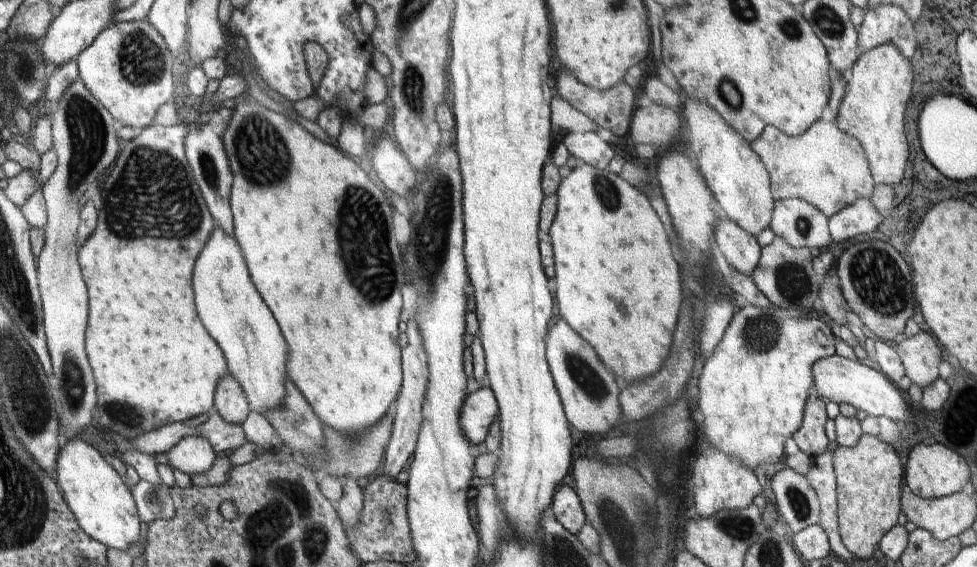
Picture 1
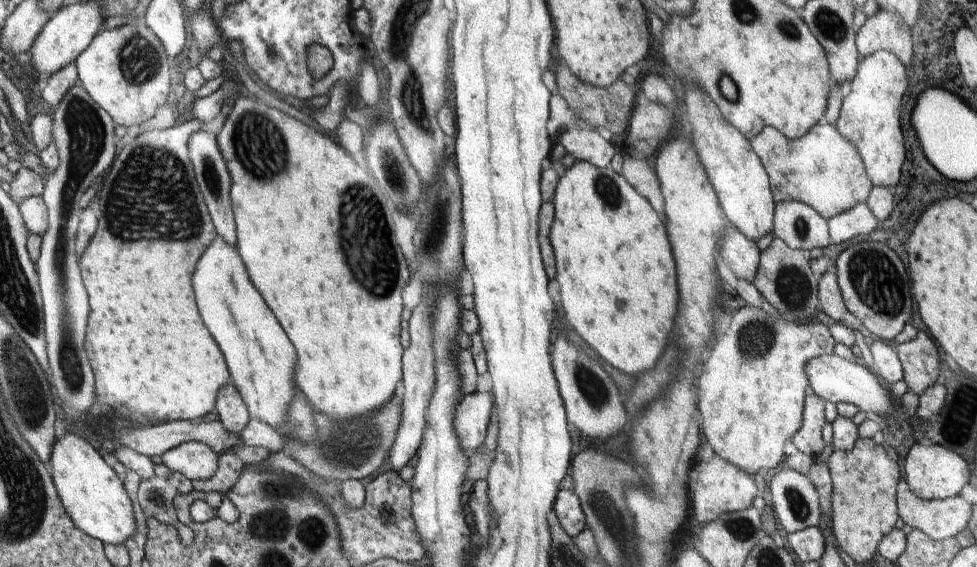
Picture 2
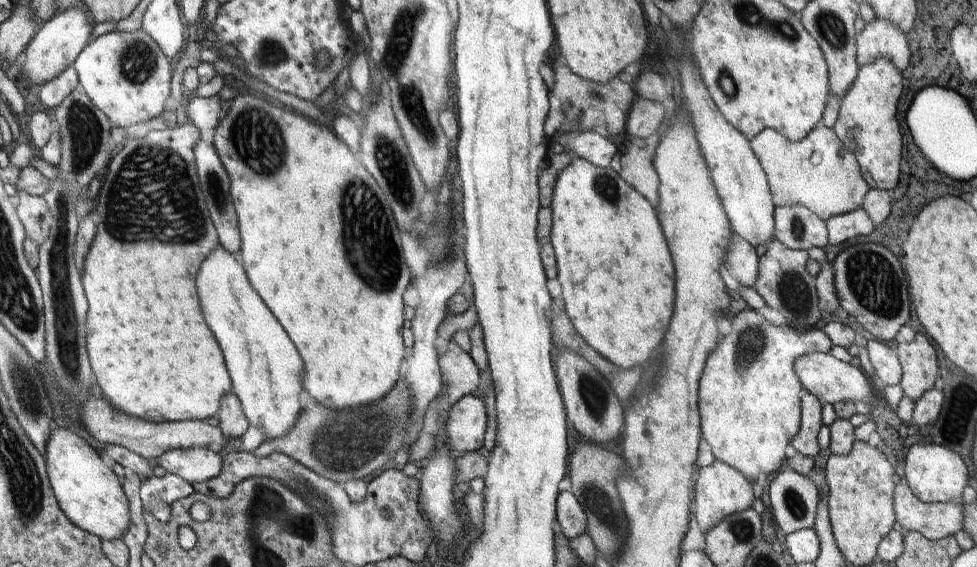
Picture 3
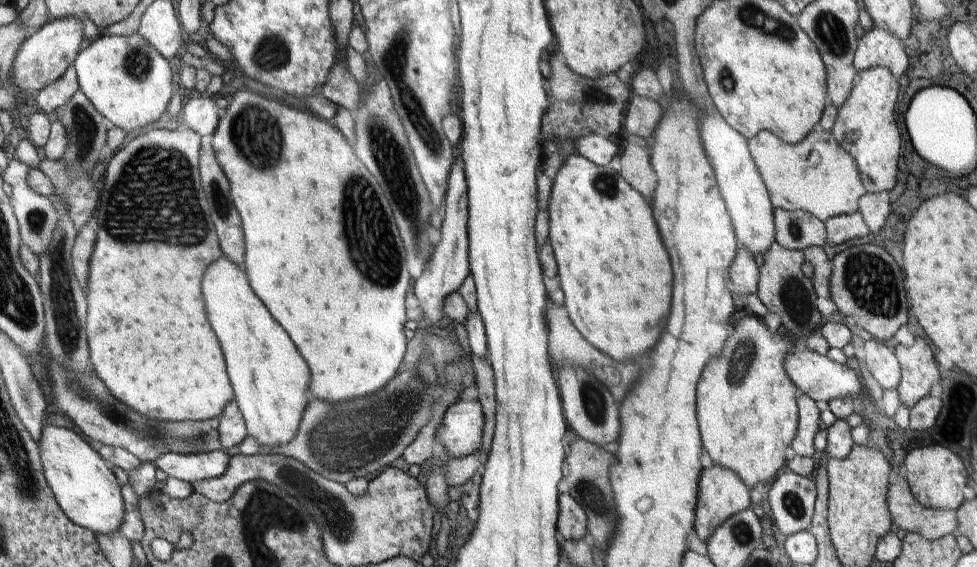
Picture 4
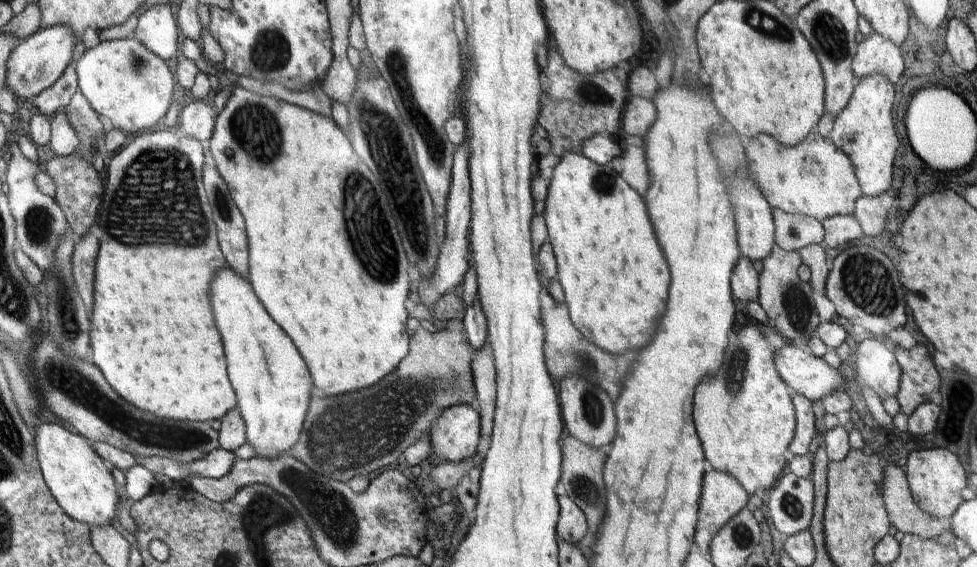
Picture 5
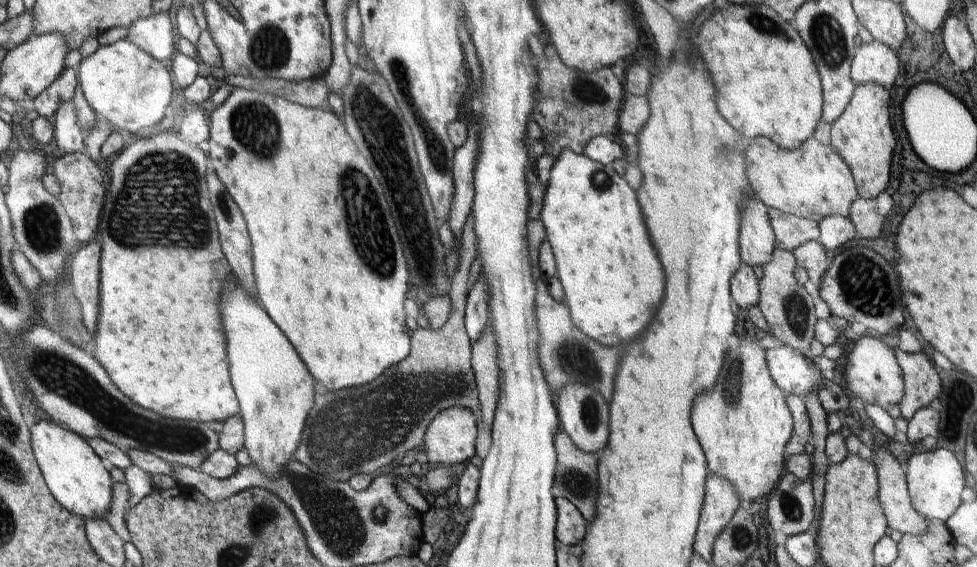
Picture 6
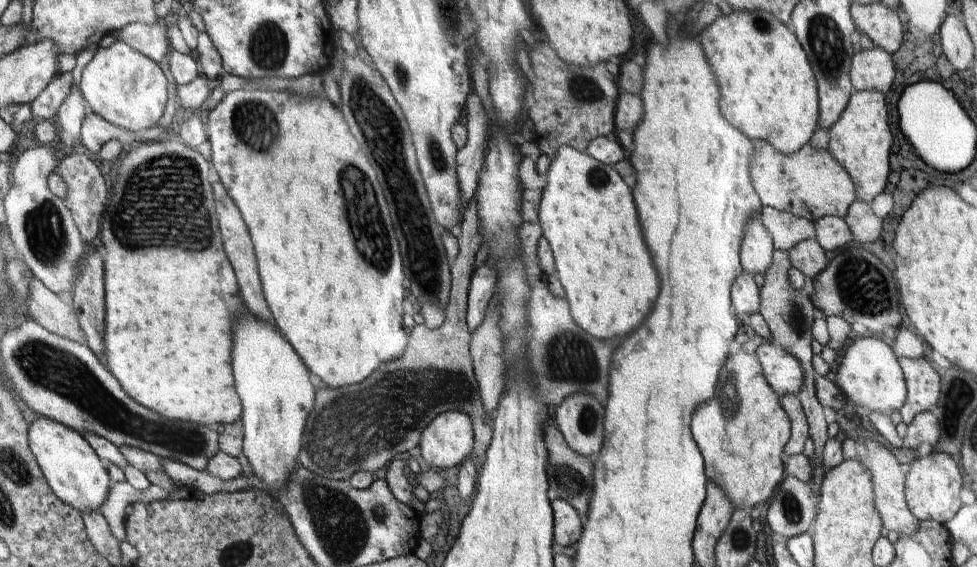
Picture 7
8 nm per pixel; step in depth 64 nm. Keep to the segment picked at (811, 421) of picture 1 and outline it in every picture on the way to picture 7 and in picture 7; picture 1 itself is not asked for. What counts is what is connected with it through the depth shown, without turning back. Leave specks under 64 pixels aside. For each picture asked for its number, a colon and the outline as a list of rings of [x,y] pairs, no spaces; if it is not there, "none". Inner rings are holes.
2: [[[807,394],[803,398],[803,422],[801,422],[801,428],[791,438],[791,444],[799,452],[803,452],[805,456],[811,456],[811,458],[817,458],[825,448],[825,444],[821,440],[821,428],[825,424],[823,406],[825,406],[825,402],[819,396]]]
3: [[[805,390],[801,392],[799,400],[801,400],[801,426],[799,426],[799,432],[791,438],[789,448],[807,458],[813,458],[819,452],[817,432],[823,426],[821,424],[821,408],[823,406],[815,396],[811,396]]]
4: [[[801,392],[797,394],[795,402],[797,402],[797,410],[799,410],[799,420],[797,420],[797,434],[789,446],[789,454],[801,456],[801,458],[811,458],[811,454],[815,452],[813,436],[821,428],[819,408],[817,408],[817,402],[813,402],[809,396],[805,396]]]
5: [[[793,394],[793,412],[795,412],[795,434],[789,444],[787,456],[807,456],[809,444],[815,438],[815,414],[811,402],[799,394]]]
6: [[[787,396],[785,404],[793,418],[793,436],[789,438],[789,444],[785,446],[785,456],[799,456],[805,454],[805,444],[811,442],[811,426],[809,416],[803,404],[803,398],[799,396]]]
7: [[[781,396],[781,404],[783,404],[785,416],[789,418],[789,428],[791,428],[791,436],[787,444],[783,446],[783,454],[785,458],[789,458],[803,452],[803,446],[809,438],[809,428],[807,428],[807,420],[797,396]]]

